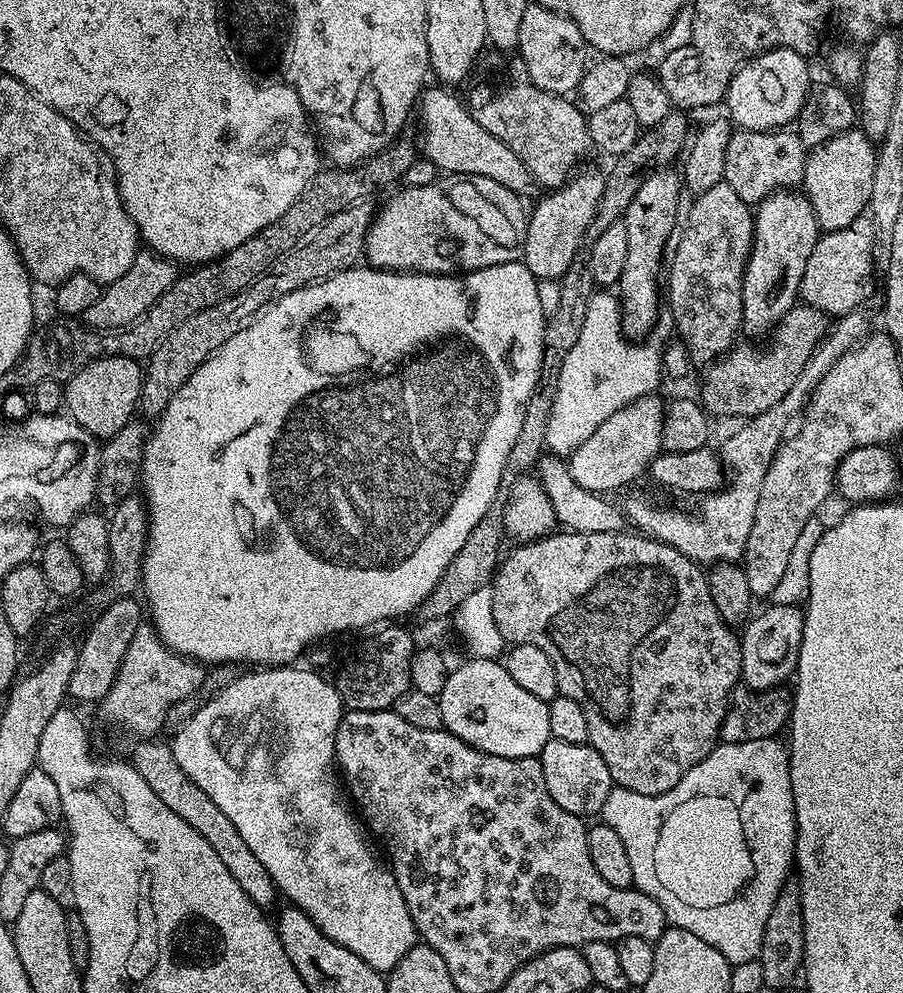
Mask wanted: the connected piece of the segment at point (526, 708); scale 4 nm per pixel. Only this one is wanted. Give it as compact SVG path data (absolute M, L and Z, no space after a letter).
M468 658L465 664L457 668L455 665L438 699L444 728L486 754L502 758L539 757L552 739L547 703L522 690L499 659Z

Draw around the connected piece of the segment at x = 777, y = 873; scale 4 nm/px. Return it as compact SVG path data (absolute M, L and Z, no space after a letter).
M773 738L770 740L755 740L754 742L734 742L726 744L723 742L717 743L716 747L710 750L710 754L706 754L706 758L702 758L702 762L698 762L698 766L694 766L690 770L686 770L686 774L678 782L678 786L674 786L670 790L666 790L657 796L647 796L646 794L638 794L634 790L626 790L619 786L613 787L612 793L606 798L604 810L602 813L603 823L610 825L614 830L618 830L618 838L622 838L622 843L626 845L626 855L630 858L630 870L634 870L633 885L645 892L650 898L654 898L654 902L658 902L658 906L662 906L664 911L664 919L671 927L681 928L682 930L690 930L690 934L694 934L698 938L702 938L702 942L706 942L706 946L714 946L714 950L718 950L724 957L728 959L728 963L733 965L738 962L750 962L757 959L762 946L762 934L766 930L766 918L770 918L770 910L774 910L774 902L778 898L780 888L790 878L790 873L794 868L794 857L796 854L796 811L794 810L794 794L790 786L790 766L788 765L789 749L780 745L779 739Z

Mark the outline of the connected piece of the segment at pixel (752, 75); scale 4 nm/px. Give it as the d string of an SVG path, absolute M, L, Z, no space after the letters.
M774 48L771 52L753 56L743 64L730 82L726 97L727 115L734 121L735 127L763 132L787 129L799 116L810 91L808 64L804 60L807 59L794 50Z

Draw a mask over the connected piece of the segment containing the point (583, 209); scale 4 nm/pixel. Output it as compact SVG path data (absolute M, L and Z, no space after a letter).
M577 171L575 175L567 180L560 188L553 188L547 194L544 194L544 197L537 202L536 209L531 209L528 217L526 238L524 239L522 263L528 267L530 274L536 276L537 281L544 279L559 281L560 276L566 274L566 270L581 255L584 235L590 226L590 222L594 222L594 214L598 210L598 202L602 198L604 178L605 173L603 171Z

